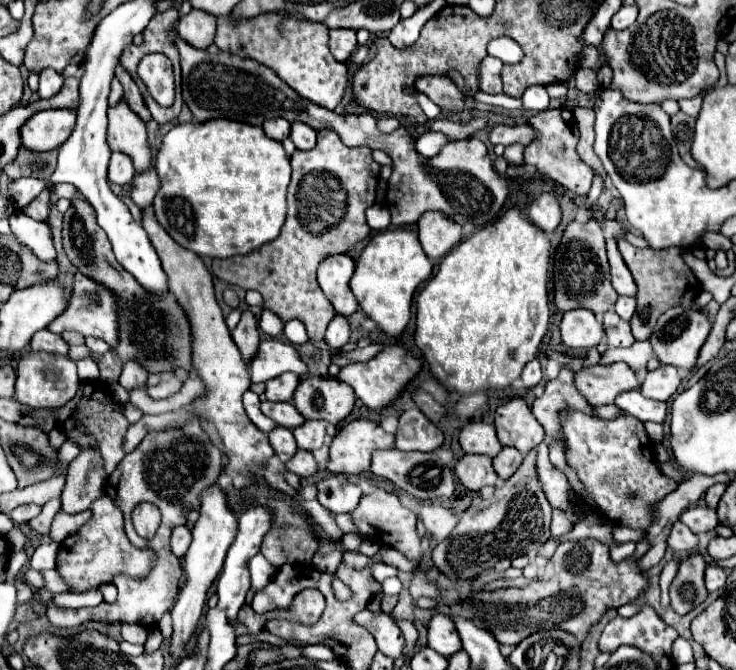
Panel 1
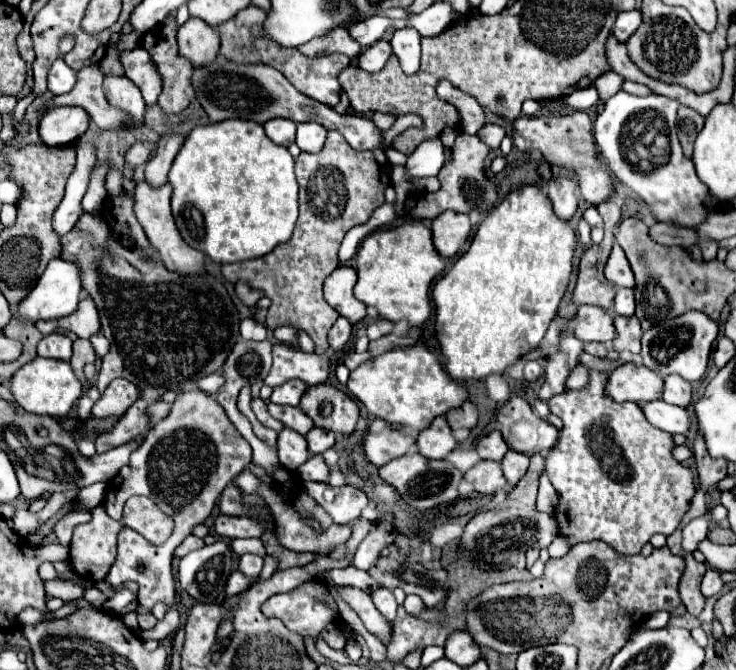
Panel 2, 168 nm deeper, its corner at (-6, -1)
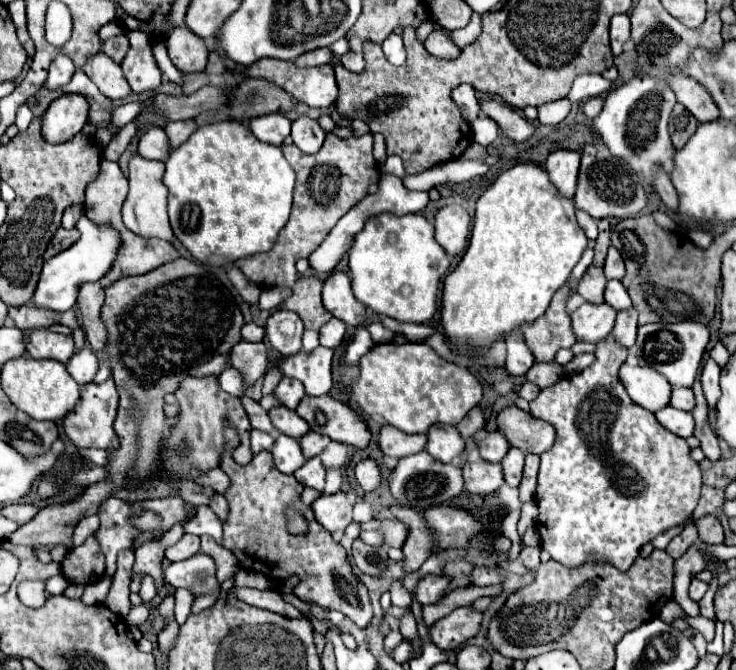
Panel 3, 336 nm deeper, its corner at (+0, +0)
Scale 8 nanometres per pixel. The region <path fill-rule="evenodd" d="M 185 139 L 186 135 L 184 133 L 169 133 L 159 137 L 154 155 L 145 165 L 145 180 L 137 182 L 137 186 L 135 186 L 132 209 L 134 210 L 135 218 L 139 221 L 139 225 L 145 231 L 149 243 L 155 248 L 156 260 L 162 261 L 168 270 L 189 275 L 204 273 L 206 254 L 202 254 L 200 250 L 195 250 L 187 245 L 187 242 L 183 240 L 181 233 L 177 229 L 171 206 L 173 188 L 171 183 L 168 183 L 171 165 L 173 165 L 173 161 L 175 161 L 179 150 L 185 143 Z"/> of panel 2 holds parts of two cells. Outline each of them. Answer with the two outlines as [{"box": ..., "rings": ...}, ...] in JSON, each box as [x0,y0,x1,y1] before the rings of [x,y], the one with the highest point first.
[{"box":[144,133,185,186],"rings":[[[169,133],[159,137],[153,157],[146,162],[144,177],[151,186],[168,183],[168,174],[179,150],[185,143],[184,133]]]},{"box":[132,179,206,275],"rings":[[[145,179],[143,182],[137,182],[136,185],[135,195],[132,199],[132,209],[134,210],[135,218],[139,221],[139,225],[145,231],[149,243],[155,248],[156,260],[162,261],[168,270],[176,271],[183,275],[204,273],[204,258],[206,258],[206,254],[202,254],[200,250],[195,250],[187,245],[173,219],[171,206],[173,188],[171,183],[154,187],[149,182],[146,182]]]}]

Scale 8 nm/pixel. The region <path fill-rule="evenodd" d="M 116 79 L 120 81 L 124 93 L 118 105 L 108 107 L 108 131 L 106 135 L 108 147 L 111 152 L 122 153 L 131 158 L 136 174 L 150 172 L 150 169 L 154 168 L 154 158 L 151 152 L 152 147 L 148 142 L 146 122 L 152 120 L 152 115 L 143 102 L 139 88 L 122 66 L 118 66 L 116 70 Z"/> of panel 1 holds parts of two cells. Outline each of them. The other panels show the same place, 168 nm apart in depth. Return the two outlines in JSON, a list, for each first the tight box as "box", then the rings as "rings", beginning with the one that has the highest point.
[{"box":[116,66,152,122],"rings":[[[118,66],[116,70],[116,79],[120,81],[120,85],[124,90],[122,100],[127,102],[127,106],[131,108],[131,112],[136,113],[136,116],[140,118],[140,121],[149,122],[152,120],[152,115],[148,112],[147,107],[143,102],[143,97],[139,88],[137,88],[137,85],[129,76],[129,73],[127,73],[122,66]]]},{"box":[106,100,154,173],"rings":[[[125,100],[108,107],[108,131],[106,140],[111,152],[118,152],[131,158],[132,166],[138,173],[150,172],[154,168],[152,147],[148,142],[146,122],[140,121],[131,112]]]}]

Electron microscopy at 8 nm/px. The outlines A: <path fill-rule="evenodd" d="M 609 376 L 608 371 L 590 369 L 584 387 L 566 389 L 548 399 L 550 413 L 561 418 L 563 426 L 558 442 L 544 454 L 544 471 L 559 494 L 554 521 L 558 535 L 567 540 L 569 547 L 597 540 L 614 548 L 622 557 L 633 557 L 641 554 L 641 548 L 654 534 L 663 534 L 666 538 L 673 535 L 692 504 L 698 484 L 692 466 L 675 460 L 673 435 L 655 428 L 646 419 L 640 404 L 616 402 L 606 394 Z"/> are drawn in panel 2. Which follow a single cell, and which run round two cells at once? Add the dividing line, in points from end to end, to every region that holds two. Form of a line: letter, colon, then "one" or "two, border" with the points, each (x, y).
A: one

